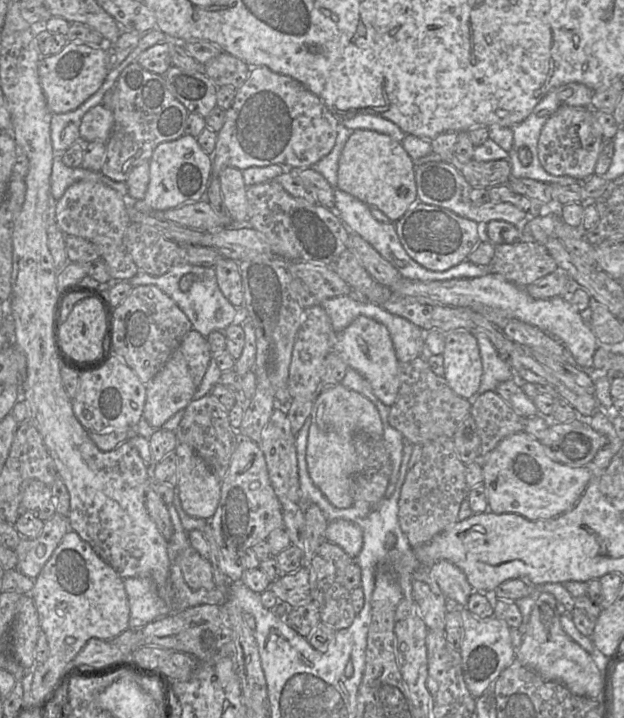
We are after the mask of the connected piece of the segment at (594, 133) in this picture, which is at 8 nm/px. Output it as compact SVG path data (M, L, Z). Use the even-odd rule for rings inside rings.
M560 107L544 124L538 140L538 158L542 167L554 176L570 176L585 181L595 172L604 138L591 107Z

